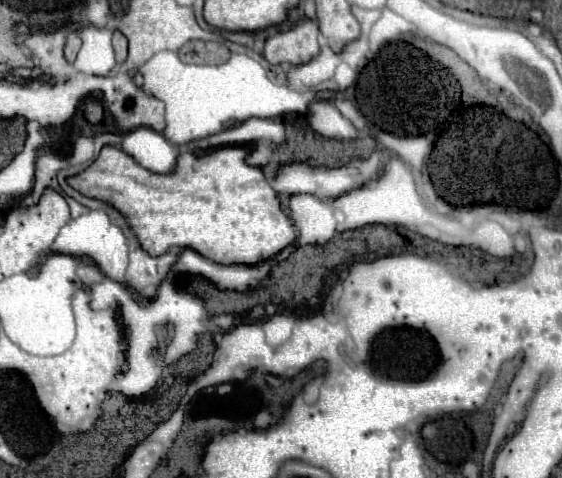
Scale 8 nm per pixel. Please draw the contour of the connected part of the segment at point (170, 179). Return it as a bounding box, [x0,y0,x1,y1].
[68,145,296,265]

